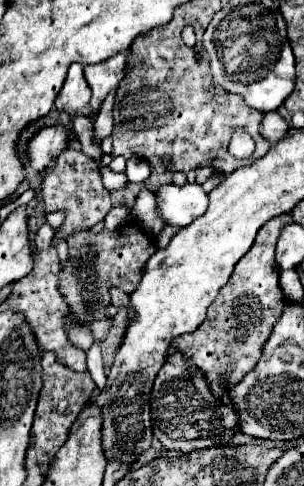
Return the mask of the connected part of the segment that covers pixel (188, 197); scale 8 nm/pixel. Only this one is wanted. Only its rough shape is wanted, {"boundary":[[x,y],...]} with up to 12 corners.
{"boundary":[[167,184],[155,196],[163,220],[181,228],[203,216],[199,184]]}

